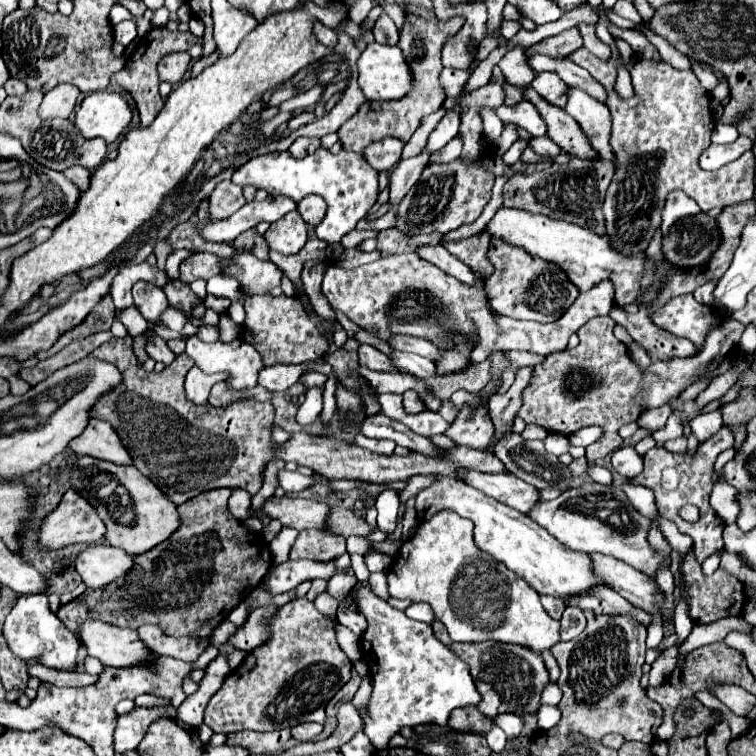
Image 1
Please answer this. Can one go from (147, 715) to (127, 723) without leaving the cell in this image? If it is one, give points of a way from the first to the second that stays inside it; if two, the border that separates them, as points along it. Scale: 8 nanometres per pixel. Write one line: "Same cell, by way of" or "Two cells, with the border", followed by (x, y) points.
Same cell, by way of (137, 716)

